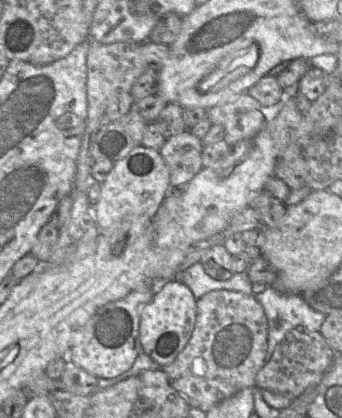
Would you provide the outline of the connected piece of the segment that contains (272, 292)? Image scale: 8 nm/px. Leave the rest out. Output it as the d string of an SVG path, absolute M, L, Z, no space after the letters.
M268 286L255 298L263 307L268 321L265 364L271 359L276 345L292 328L302 325L311 331L320 331L326 315L311 308L300 295L282 292L276 286Z

